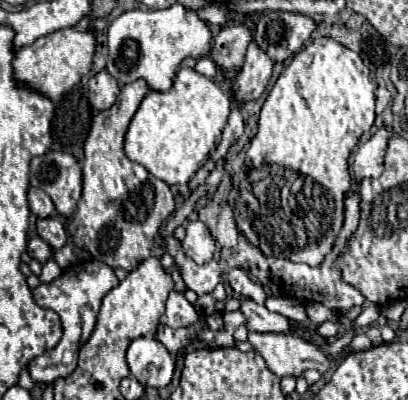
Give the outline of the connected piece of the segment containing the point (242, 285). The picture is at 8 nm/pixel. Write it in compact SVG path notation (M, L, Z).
M232 268L232 270L228 272L228 282L230 282L230 286L234 288L236 294L240 294L240 296L244 296L244 298L250 298L250 300L254 300L256 304L264 304L266 294L264 294L262 286L260 286L258 282L254 282L254 280L252 280L246 272L242 272L240 268Z

